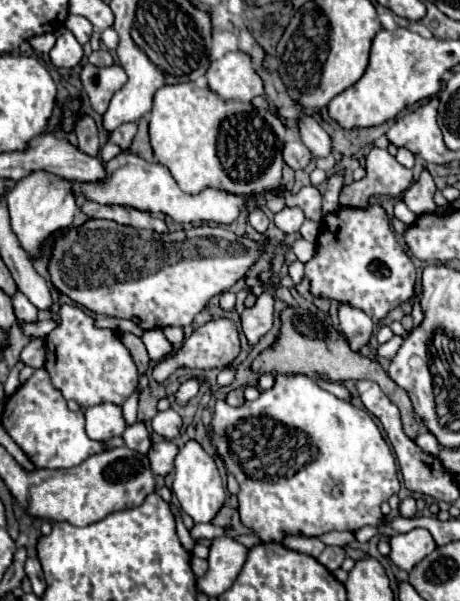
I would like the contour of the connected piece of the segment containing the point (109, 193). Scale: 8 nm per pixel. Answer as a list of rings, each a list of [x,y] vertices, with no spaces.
[[[118,154],[110,162],[104,164],[106,176],[98,182],[72,182],[74,196],[84,196],[86,200],[92,200],[96,204],[120,204],[120,206],[132,206],[136,210],[150,210],[150,212],[162,212],[170,216],[174,222],[216,222],[216,224],[232,224],[242,210],[246,210],[250,204],[254,208],[280,212],[286,206],[284,192],[286,186],[280,184],[274,190],[262,192],[262,194],[232,194],[226,190],[216,188],[204,188],[198,194],[186,194],[180,190],[176,180],[172,178],[170,170],[158,162],[146,162],[136,154]]]

